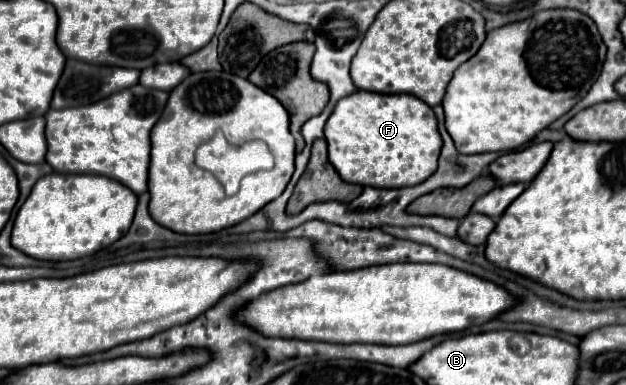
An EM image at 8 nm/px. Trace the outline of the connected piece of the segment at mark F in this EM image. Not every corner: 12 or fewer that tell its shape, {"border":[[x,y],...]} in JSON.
{"border":[[357,90],[325,124],[345,182],[405,188],[437,170],[431,106]]}

